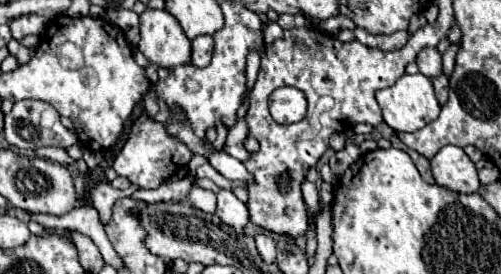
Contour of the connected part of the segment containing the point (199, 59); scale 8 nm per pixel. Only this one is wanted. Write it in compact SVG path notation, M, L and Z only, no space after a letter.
M197 36L191 42L191 64L197 68L203 68L211 62L211 54L213 54L213 42L211 36Z

